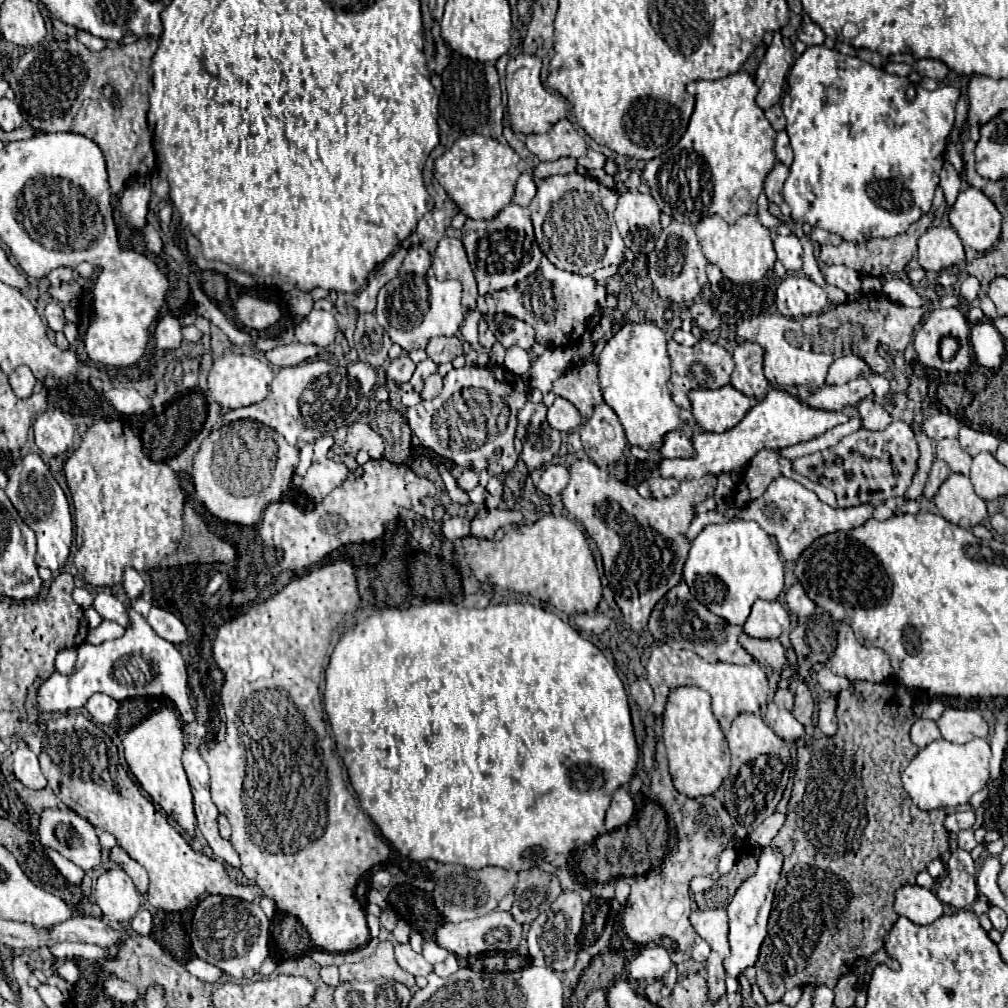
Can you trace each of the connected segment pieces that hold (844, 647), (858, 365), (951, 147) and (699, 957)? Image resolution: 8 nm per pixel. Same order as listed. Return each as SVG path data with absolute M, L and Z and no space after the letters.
M840 624L838 628L838 646L830 662L832 672L836 676L848 678L850 682L886 682L894 676L886 652L880 648L862 646L848 624Z
M842 356L838 360L834 360L834 364L828 370L826 376L826 384L844 384L850 382L858 376L868 376L870 368L866 366L866 362L858 356Z
M950 142L950 144L946 146L946 160L950 160L950 162L954 164L954 168L956 168L958 172L962 172L962 158L960 158L960 150L958 150L958 146L956 146L954 142Z
M698 940L694 950L692 950L692 958L696 962L706 962L708 960L708 954L710 954L710 946L704 942L704 940Z

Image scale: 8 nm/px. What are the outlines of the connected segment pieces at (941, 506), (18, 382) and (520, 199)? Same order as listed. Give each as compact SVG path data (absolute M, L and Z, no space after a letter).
M950 474L944 480L934 504L942 518L962 528L974 528L988 518L986 502L976 496L970 478L962 474Z
M20 366L10 374L10 386L18 398L28 398L32 394L34 384L36 384L36 378L28 366Z
M522 172L522 176L518 178L518 184L516 184L516 194L514 194L512 202L518 206L528 206L530 200L534 198L534 194L536 194L534 178L528 172Z

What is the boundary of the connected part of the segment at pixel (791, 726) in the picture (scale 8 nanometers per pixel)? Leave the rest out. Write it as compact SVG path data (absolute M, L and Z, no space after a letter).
M774 702L768 704L766 720L768 720L770 728L772 728L778 736L782 736L786 742L794 742L794 740L798 740L800 736L804 736L804 726L792 716L792 712L778 708Z

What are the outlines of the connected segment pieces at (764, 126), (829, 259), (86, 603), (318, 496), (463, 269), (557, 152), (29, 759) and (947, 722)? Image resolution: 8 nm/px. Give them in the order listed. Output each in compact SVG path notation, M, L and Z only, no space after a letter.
M738 72L712 82L690 82L688 92L696 98L688 130L684 132L680 142L674 148L670 148L670 152L664 152L662 156L656 156L654 160L646 162L642 178L650 186L650 194L656 200L660 212L668 214L672 220L696 226L702 218L718 214L728 224L734 224L740 216L756 214L756 200L762 194L764 180L776 162L776 132L766 120L762 108L756 106L754 98L758 94L758 86L746 72Z
M926 214L918 222L914 222L906 232L902 232L902 236L894 236L894 238L870 238L864 244L842 242L840 246L822 246L820 260L826 262L828 266L832 266L832 264L844 264L844 266L854 268L856 272L860 272L860 276L876 276L876 278L880 278L880 276L888 274L888 272L902 272L906 268L906 264L914 256L918 238L928 230L928 226L932 224L932 220L934 220L934 216Z
M75 588L73 591L74 601L84 610L92 606L94 596L84 588Z
M326 436L318 438L318 444L314 446L316 450L312 456L312 466L302 478L302 490L308 492L316 502L320 502L336 486L340 486L350 474L350 470L344 464L335 464L334 460L326 458L324 448L328 446L330 446L330 440Z
M444 236L434 252L434 262L432 262L432 270L436 274L438 280L448 280L448 278L456 278L462 282L464 294L462 294L462 306L466 310L476 310L476 298L478 298L478 290L476 290L476 280L474 280L474 272L468 264L464 246L458 238L448 238Z
M564 118L552 126L546 134L530 134L526 136L526 146L532 154L536 154L542 162L558 160L562 156L580 158L586 154L584 138L574 130L574 126Z
M18 744L18 748L12 752L12 758L14 758L12 762L14 774L24 786L34 790L46 788L46 778L38 766L38 758L26 744Z
M946 708L942 718L938 720L938 728L942 736L952 744L966 744L972 738L986 738L988 724L974 710L956 710Z

